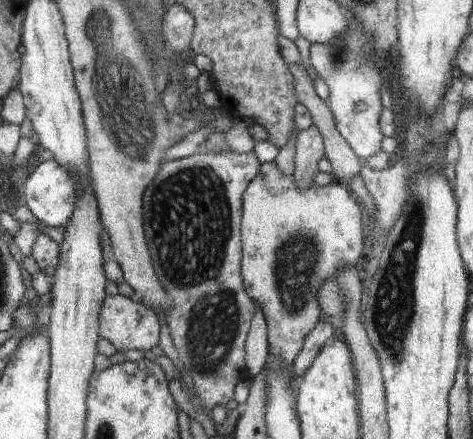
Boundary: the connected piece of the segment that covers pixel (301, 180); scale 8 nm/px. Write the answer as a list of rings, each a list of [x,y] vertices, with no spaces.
[[[314,124],[305,130],[299,130],[297,136],[297,154],[295,172],[292,177],[299,190],[314,187],[314,175],[318,171],[319,161],[326,158],[321,133]]]

